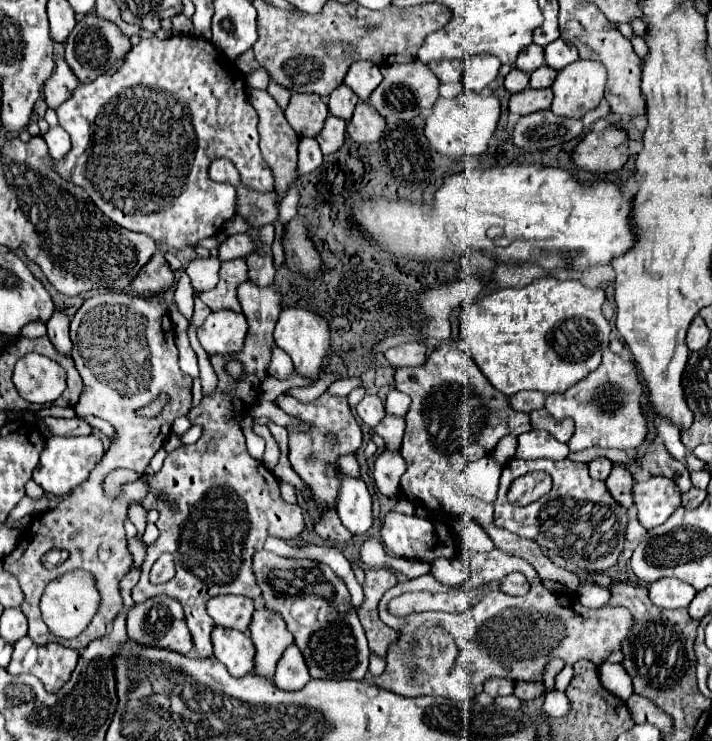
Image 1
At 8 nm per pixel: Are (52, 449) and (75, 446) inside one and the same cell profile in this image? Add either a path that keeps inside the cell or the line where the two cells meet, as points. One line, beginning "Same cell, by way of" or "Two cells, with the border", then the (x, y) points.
Same cell, by way of (64, 446)

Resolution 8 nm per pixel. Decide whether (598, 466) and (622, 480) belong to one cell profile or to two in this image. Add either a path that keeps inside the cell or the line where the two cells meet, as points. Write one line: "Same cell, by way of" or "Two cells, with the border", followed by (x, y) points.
Two cells, with the border (605, 482), (606, 479), (610, 477), (610, 473), (612, 472), (612, 469), (615, 467), (615, 464)

